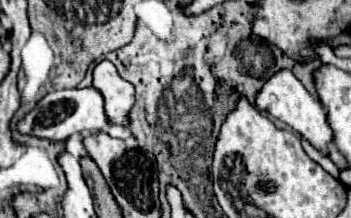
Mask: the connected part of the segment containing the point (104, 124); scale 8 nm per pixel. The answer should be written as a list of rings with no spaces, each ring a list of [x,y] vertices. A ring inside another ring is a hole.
[[[88,86],[88,88],[70,88],[70,90],[58,90],[58,92],[48,92],[16,126],[20,134],[36,136],[36,138],[46,138],[54,142],[66,140],[74,132],[98,132],[98,130],[108,130],[108,120],[104,112],[104,96],[98,88]]]

